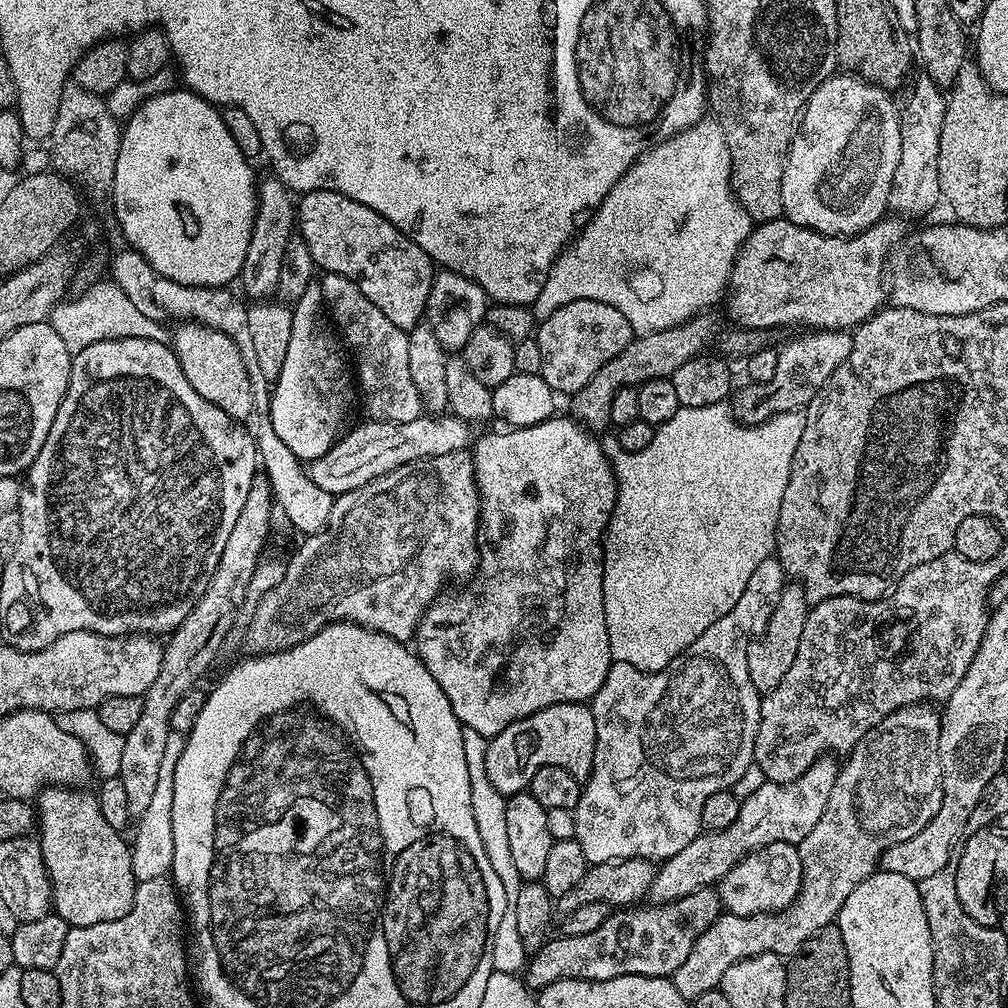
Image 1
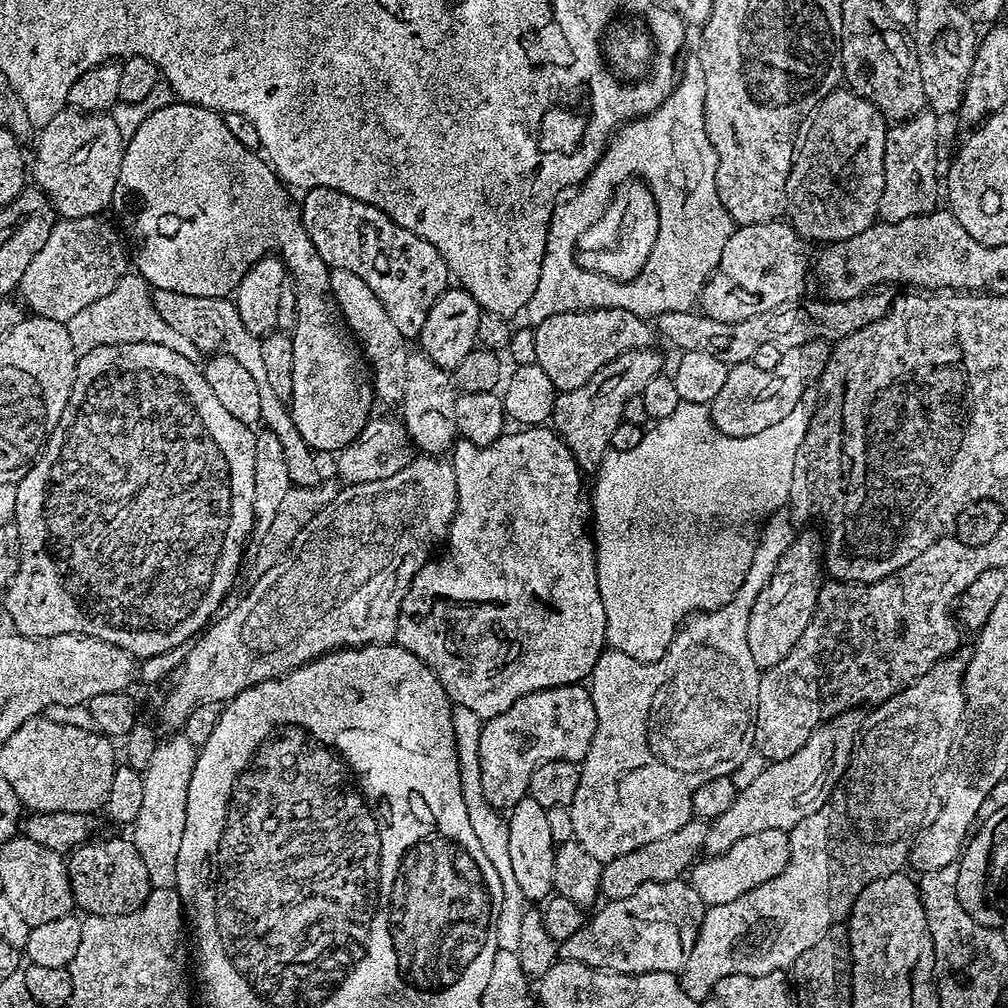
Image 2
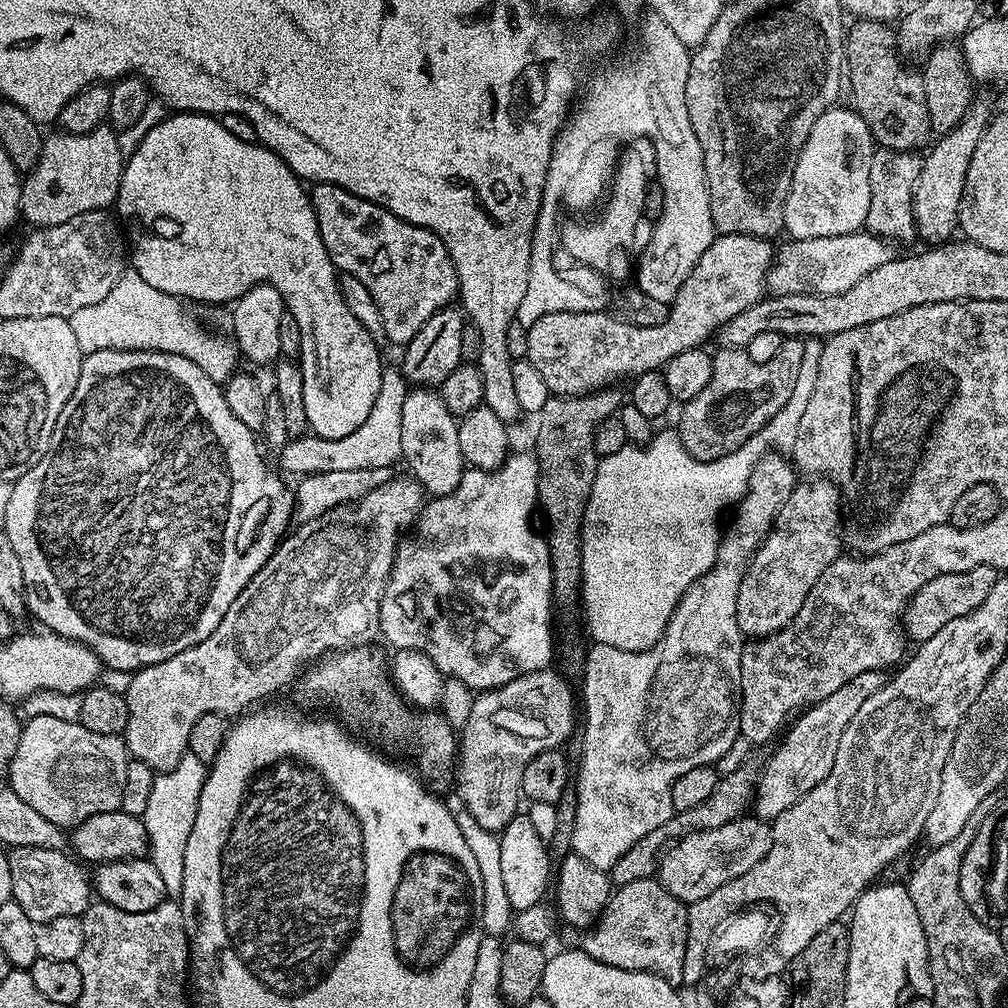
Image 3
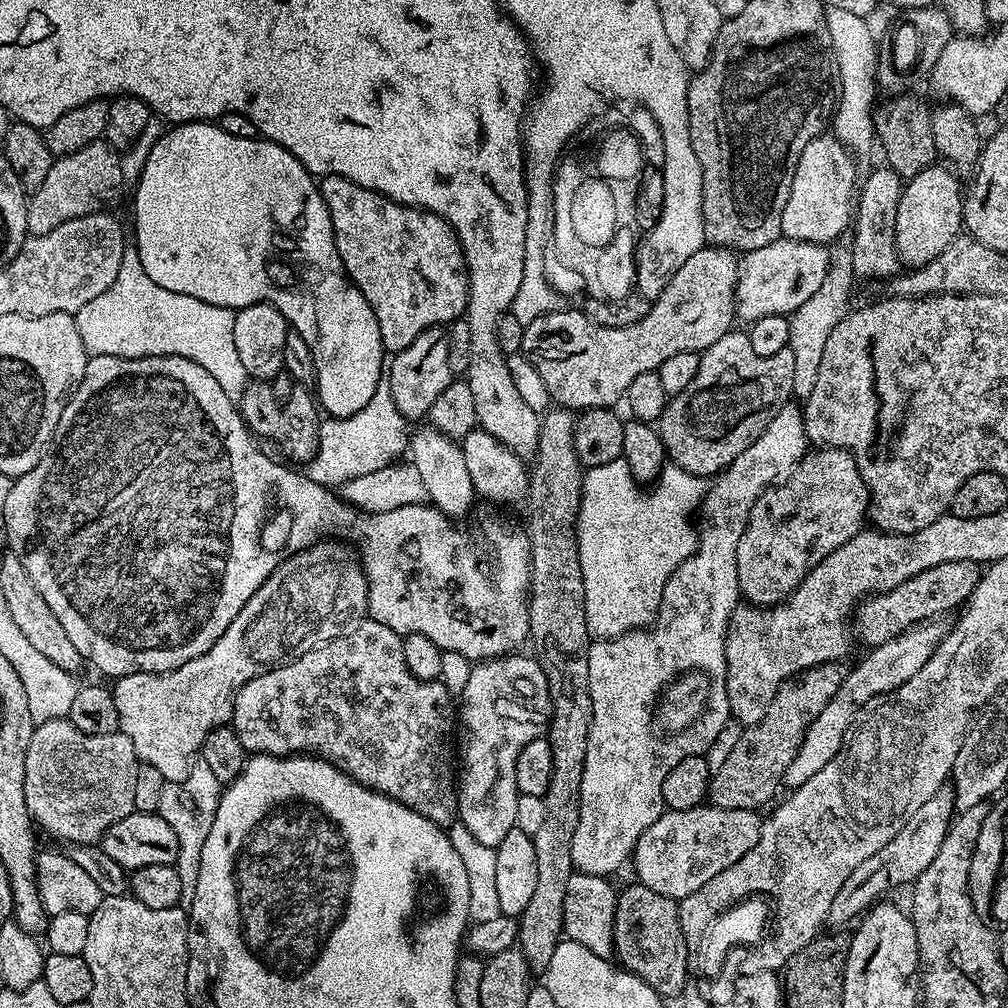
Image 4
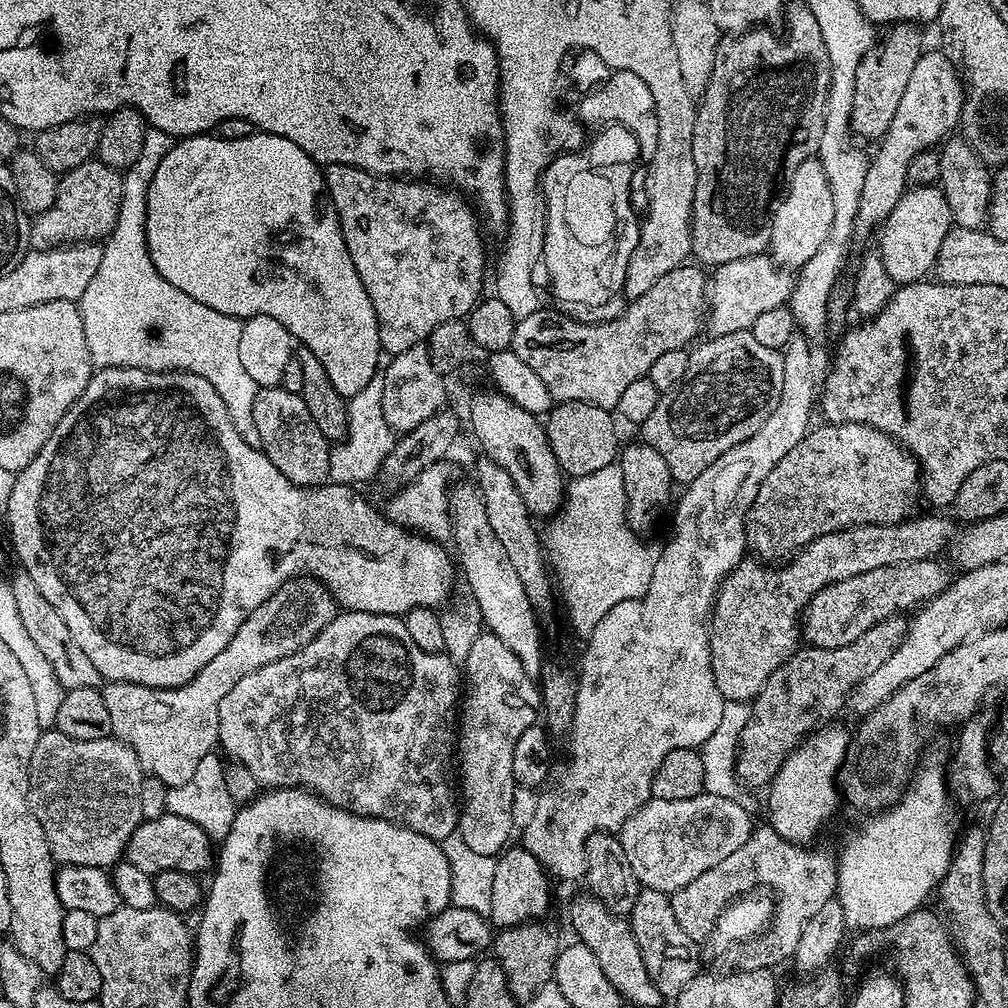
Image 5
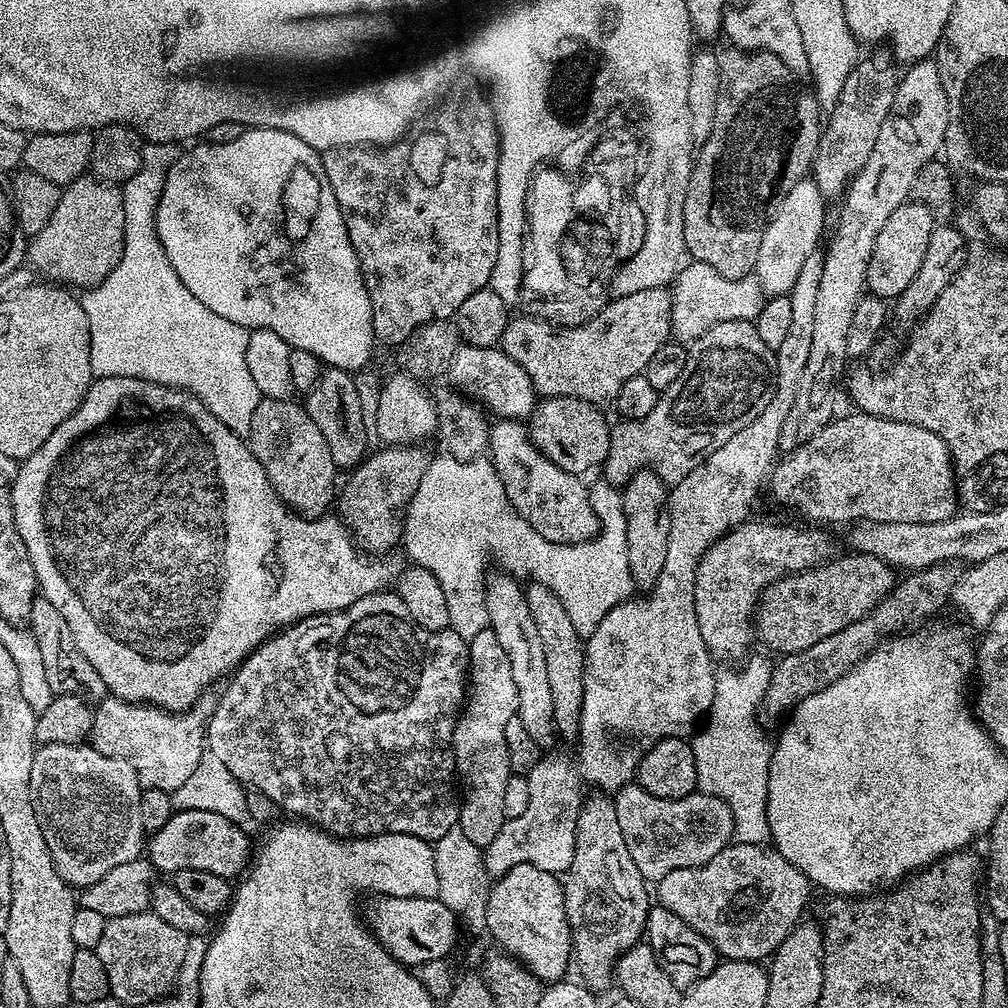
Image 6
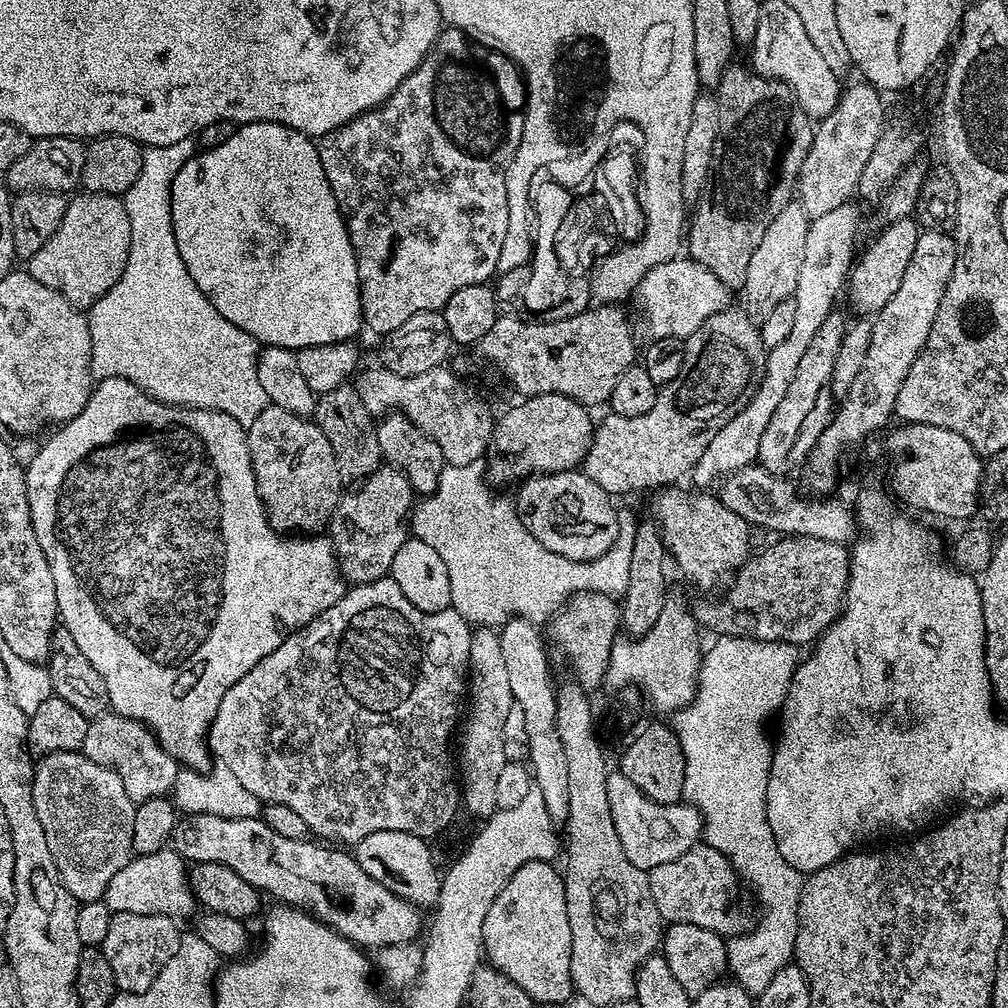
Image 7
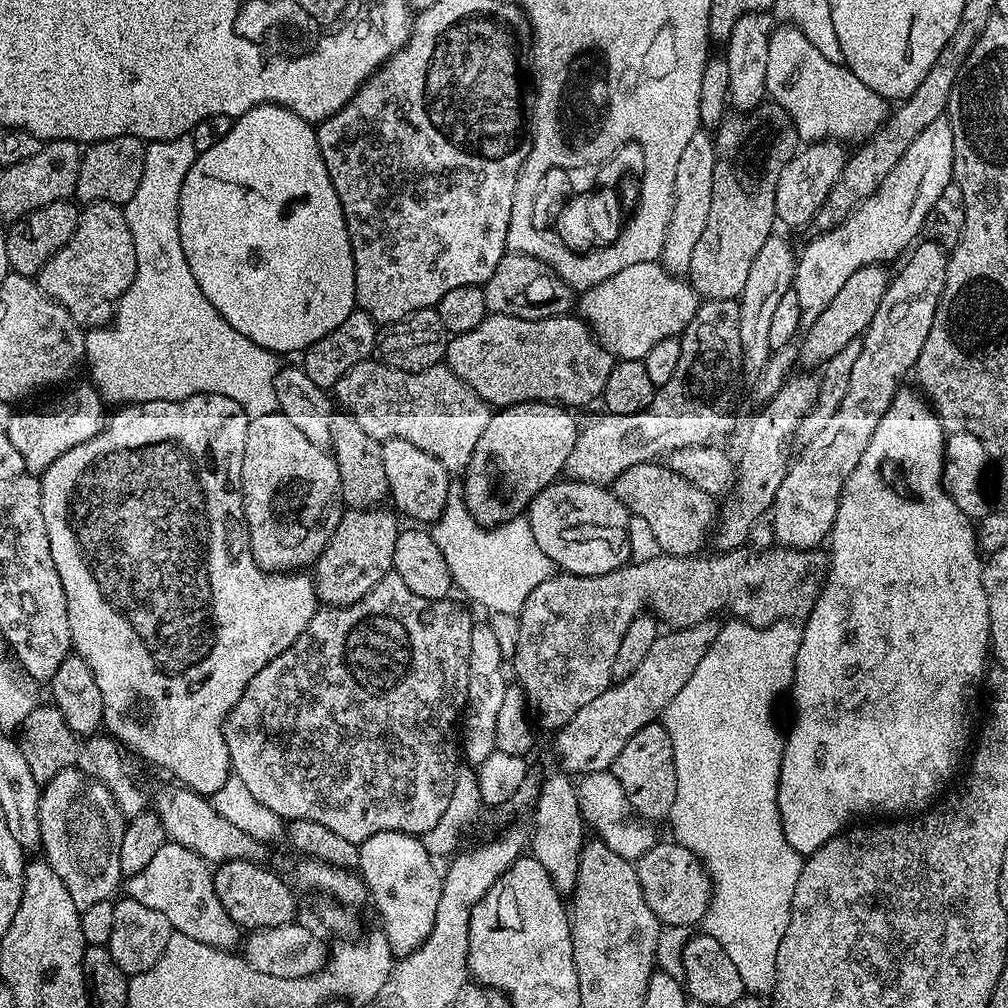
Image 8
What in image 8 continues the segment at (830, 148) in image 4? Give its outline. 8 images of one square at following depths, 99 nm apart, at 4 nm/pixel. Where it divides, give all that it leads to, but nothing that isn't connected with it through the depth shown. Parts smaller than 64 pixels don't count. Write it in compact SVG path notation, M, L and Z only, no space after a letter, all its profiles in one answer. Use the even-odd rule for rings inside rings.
M773 234L766 238L762 250L754 257L750 266L750 274L746 274L746 290L742 290L739 298L740 321L738 322L738 334L742 337L742 358L744 359L743 371L755 378L766 366L774 349L770 346L770 325L774 309L778 307L778 301L782 294L792 291L792 280L796 277L797 253L792 252L788 240L779 234Z

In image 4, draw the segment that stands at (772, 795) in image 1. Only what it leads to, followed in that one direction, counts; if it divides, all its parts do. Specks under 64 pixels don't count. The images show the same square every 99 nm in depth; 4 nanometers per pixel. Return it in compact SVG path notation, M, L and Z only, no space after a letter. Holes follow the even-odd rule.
M935 619L923 624L914 624L902 634L890 638L890 642L875 645L865 660L857 662L856 669L852 668L847 673L834 698L830 699L826 708L806 730L797 756L790 763L790 768L784 776L783 783L789 789L800 788L806 782L810 782L810 778L814 778L814 774L818 774L818 770L822 770L822 766L826 766L826 762L830 762L834 754L838 754L848 724L859 708L866 706L866 702L870 702L875 696L898 690L902 682L910 682L910 678L914 678L914 674L922 670L922 666L928 661L930 654L934 654L934 650L940 645L940 639L946 634L946 628L940 623L939 619Z

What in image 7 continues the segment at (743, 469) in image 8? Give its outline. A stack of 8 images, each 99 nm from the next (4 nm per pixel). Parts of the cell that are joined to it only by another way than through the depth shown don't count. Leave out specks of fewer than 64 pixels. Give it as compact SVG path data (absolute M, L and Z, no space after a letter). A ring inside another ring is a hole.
M833 310L822 322L818 334L814 334L810 346L806 346L802 359L798 362L798 370L794 370L794 378L790 378L790 387L786 390L786 398L782 398L778 410L770 417L770 423L762 433L762 442L758 442L757 461L775 476L787 477L801 467L808 459L814 442L826 430L828 421L834 415L834 397L832 395L832 379L834 378L834 362L838 358L838 346L842 346L846 319L840 310Z

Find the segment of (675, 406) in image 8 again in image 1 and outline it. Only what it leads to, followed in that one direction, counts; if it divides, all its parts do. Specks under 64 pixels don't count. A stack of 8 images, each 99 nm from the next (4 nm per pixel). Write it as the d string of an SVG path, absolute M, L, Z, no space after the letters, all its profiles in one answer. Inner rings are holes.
M816 330L810 335L800 336L789 342L785 348L779 349L778 370L774 370L774 378L765 384L749 383L748 388L740 392L734 403L734 412L743 423L764 424L773 416L784 412L803 409L822 390L822 386L846 362L852 349L853 333L848 330Z

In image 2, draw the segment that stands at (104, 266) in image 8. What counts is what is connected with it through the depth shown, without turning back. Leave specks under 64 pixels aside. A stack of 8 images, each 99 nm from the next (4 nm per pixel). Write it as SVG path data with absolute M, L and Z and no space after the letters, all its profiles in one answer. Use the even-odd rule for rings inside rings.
M65 108L39 129L36 136L36 161L31 161L30 176L35 187L46 194L52 203L57 217L86 218L107 213L112 206L114 186L118 186L118 170L122 170L122 158L126 143L115 125L111 115L101 113L83 113L75 109Z

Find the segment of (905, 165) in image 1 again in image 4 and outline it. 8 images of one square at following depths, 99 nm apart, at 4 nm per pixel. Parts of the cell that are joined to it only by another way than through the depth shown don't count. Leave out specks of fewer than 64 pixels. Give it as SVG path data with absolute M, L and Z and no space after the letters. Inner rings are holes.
M889 166L876 168L858 188L858 203L854 208L854 227L852 232L852 270L857 277L884 276L890 278L897 273L898 257L896 254L896 235L894 222L898 214L900 201L901 176Z

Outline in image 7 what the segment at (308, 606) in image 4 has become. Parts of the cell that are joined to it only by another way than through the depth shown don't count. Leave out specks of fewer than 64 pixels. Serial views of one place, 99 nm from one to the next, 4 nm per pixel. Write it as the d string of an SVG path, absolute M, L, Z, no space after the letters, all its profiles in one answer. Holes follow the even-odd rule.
M111 710L91 717L82 751L90 762L98 762L98 766L106 766L117 772L126 786L126 794L130 794L134 802L168 796L172 791L178 761L158 743L156 735L138 720L119 716Z

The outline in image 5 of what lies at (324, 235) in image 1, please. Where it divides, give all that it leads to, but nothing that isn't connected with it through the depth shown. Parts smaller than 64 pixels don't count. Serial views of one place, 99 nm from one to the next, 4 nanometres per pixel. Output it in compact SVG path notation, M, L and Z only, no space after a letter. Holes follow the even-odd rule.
M329 164L323 169L323 173L324 186L328 198L332 202L332 209L336 211L342 238L346 242L346 250L350 250L350 262L354 262L354 270L358 270L358 278L362 278L362 286L366 286L366 294L370 294L370 302L374 306L374 314L378 318L378 338L381 349L389 351L392 357L397 356L410 350L415 344L424 344L432 331L438 326L442 326L442 322L464 320L481 299L480 291L484 288L484 236L480 233L481 217L478 215L477 209L459 191L448 186L441 186L436 182L425 182L420 178L375 176L372 172L355 168L349 164Z

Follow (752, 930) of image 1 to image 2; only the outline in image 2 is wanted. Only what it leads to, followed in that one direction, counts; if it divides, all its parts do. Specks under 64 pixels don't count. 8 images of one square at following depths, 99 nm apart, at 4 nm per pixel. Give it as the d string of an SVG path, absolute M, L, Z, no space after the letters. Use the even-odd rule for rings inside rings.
M819 808L788 832L788 865L782 874L770 878L770 882L762 882L762 886L754 886L754 890L732 902L713 904L705 911L694 950L690 950L686 966L678 973L682 990L686 990L691 1000L703 1002L715 993L718 982L726 978L720 968L724 968L724 960L728 960L728 948L732 948L732 940L736 940L748 924L756 924L756 920L764 920L764 916L776 916L784 952L792 956L792 952L802 954L800 948L814 946L831 924L841 923L851 912L856 896L862 894L868 883L860 880L858 874L824 874L824 848L814 846L816 826L822 820L824 811Z

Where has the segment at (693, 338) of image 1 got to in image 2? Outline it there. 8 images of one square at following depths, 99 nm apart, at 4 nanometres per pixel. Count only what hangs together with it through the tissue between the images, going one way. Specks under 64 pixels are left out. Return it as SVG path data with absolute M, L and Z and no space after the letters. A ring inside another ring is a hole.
M655 347L630 350L614 358L606 366L602 366L602 370L598 370L589 380L582 382L582 386L557 395L550 424L562 443L568 447L570 454L576 459L576 465L581 473L594 474L599 470L600 464L604 461L604 455L610 450L614 430L618 430L618 426L622 423L626 402L630 402L630 398L635 396L640 397L642 390L646 390L650 378L659 376L665 371L664 360L656 351Z

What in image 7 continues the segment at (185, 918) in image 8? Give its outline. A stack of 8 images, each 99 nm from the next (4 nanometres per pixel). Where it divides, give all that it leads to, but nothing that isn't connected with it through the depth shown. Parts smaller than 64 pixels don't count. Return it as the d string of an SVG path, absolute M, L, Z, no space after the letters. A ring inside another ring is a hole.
M171 847L145 856L133 855L126 862L126 866L122 866L122 870L118 870L114 878L110 878L110 886L106 886L103 902L114 914L125 912L173 918L188 915L191 917L198 908L197 898L188 884L186 861L184 857L173 852Z

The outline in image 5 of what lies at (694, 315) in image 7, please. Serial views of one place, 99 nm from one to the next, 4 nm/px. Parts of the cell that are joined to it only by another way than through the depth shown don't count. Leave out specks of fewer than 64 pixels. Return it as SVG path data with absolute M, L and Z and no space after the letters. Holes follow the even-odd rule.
M768 254L717 264L711 269L707 281L706 328L712 336L749 331L765 310L787 305L794 287L793 273L781 268Z

